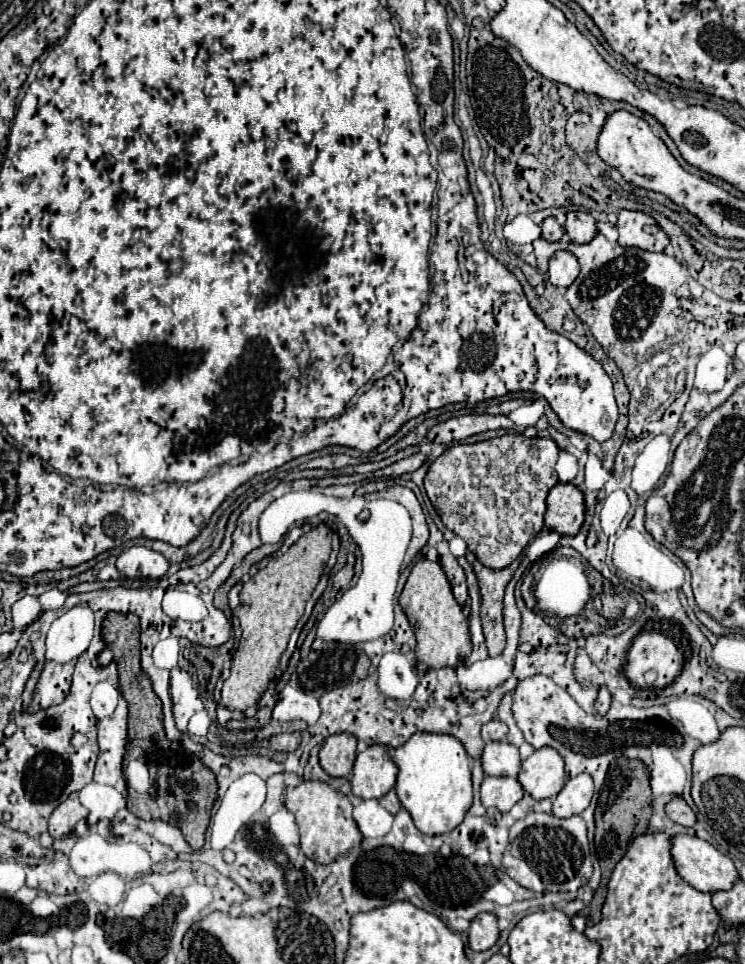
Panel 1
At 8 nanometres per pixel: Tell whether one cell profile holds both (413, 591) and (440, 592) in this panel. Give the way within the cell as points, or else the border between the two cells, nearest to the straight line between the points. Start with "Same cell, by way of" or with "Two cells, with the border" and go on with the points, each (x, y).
Same cell, by way of (426, 592)

